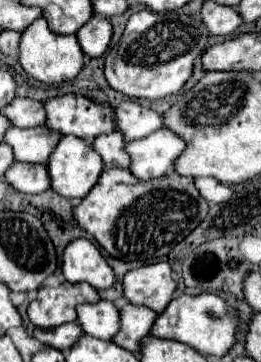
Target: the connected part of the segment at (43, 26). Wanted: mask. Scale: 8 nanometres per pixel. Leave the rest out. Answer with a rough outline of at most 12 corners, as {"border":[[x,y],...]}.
{"border":[[38,18],[22,34],[20,64],[46,84],[74,80],[84,52],[74,34]]}

